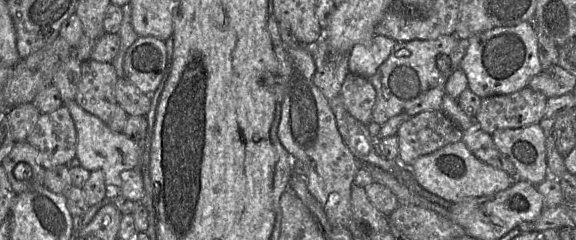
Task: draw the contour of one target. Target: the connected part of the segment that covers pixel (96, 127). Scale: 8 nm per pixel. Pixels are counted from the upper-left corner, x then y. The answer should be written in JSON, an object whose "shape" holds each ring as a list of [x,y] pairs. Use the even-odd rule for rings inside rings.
{"shape":[[[75,100],[64,104],[69,110],[77,132],[76,158],[80,166],[88,171],[101,170],[107,187],[106,198],[113,198],[119,194],[122,185],[120,174],[125,170],[132,170],[139,166],[141,147],[123,133],[110,130],[106,123],[98,117],[86,112]]]}

